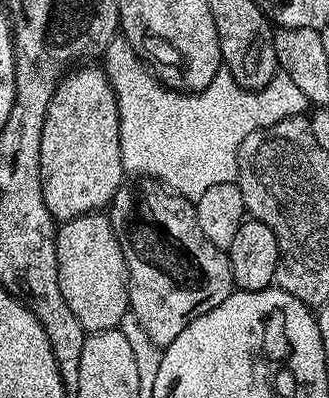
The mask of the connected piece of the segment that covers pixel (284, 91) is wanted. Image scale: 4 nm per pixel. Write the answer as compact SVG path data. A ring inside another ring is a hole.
M116 36L105 48L105 52L101 56L101 69L107 75L107 79L111 82L111 87L115 93L116 106L119 109L119 139L121 140L121 164L124 171L128 175L131 174L148 174L151 178L156 178L156 183L162 184L168 191L179 194L183 198L198 200L205 192L209 192L209 188L213 188L213 184L225 184L226 182L236 181L239 177L239 169L237 168L237 156L241 144L245 140L245 136L249 136L255 130L261 128L269 128L273 124L277 124L286 118L297 118L306 115L309 110L309 103L301 88L297 88L297 84L293 84L293 80L289 80L289 76L282 72L277 72L273 76L273 80L269 80L269 84L265 84L265 88L260 90L243 90L241 84L237 84L237 80L233 80L233 76L225 68L220 69L217 76L213 76L213 80L207 87L198 92L180 92L178 90L170 90L168 86L163 85L150 69L144 63L140 62L135 54L134 48L128 43L126 38Z

